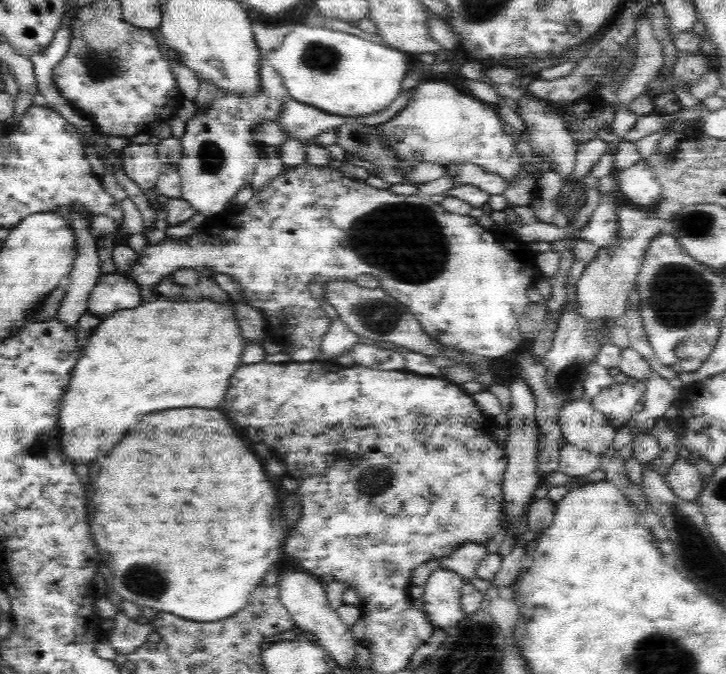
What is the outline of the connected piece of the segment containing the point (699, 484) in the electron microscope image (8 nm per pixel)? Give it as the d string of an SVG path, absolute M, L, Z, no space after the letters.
M678 458L665 475L666 485L682 500L698 501L706 480L698 473L696 462Z

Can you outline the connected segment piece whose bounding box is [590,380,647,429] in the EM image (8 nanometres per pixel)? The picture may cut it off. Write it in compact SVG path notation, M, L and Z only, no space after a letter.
M637 380L631 385L612 381L598 396L590 400L590 404L595 410L602 412L618 429L626 425L641 407L646 388L646 380Z

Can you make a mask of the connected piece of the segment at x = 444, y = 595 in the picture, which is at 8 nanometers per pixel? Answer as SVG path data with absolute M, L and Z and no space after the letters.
M445 568L435 570L422 585L424 594L423 611L426 613L431 626L456 626L462 622L466 613L462 610L461 588L469 580Z

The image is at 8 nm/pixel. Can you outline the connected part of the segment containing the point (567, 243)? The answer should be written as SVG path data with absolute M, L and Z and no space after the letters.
M574 234L572 238L550 242L552 250L558 251L562 255L562 262L560 262L559 272L554 277L545 278L553 288L552 298L546 301L548 314L562 310L567 299L576 299L577 297L576 282L580 279L580 274L572 274L576 260L571 249L576 239L580 238Z

